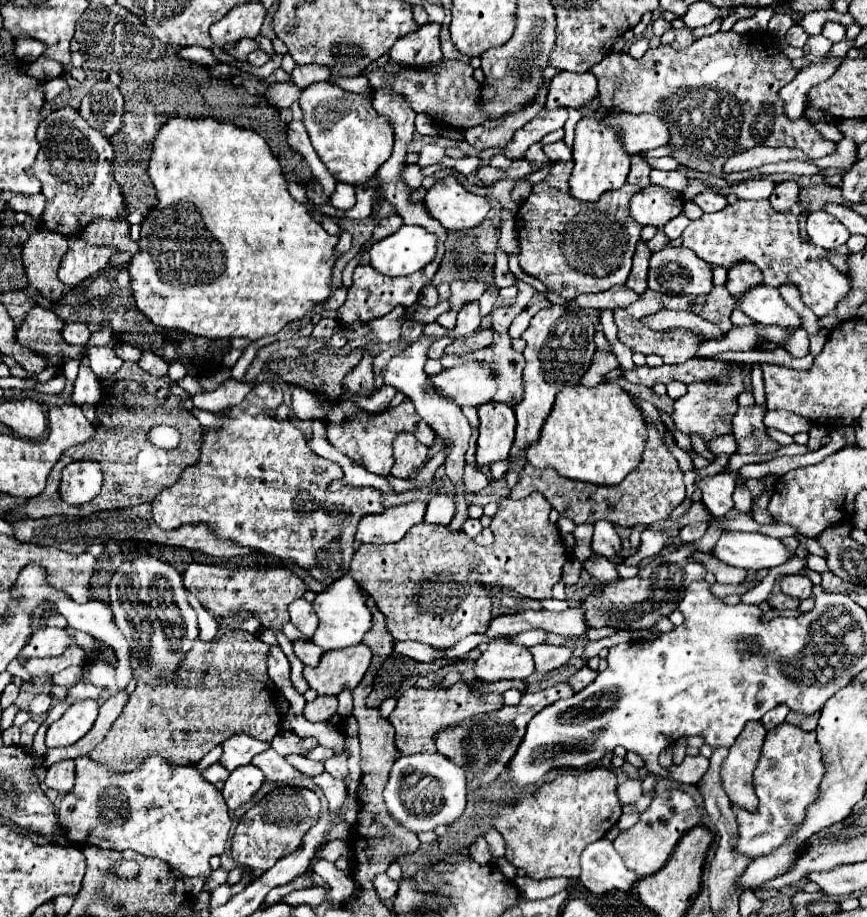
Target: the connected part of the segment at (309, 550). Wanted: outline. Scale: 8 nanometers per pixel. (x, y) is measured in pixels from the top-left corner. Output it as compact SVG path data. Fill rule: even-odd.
M277 382L257 384L241 404L231 408L229 416L225 418L227 424L221 430L205 430L199 462L185 468L181 478L151 502L153 520L161 530L175 530L185 524L205 524L219 538L271 554L279 560L285 560L289 566L299 566L311 578L329 586L349 572L349 562L355 554L353 536L357 524L367 514L385 512L383 496L377 488L349 484L343 484L337 492L331 492L331 482L343 480L341 466L313 454L305 436L291 420L277 422L265 414L281 402L283 392Z

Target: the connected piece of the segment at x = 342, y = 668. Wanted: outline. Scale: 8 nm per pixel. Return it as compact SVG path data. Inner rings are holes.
M365 644L325 652L317 668L305 668L307 684L321 696L337 696L341 690L353 690L363 680L371 650Z

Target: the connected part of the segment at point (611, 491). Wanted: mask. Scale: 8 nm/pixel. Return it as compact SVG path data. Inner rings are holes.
M649 424L647 430L649 430L649 438L647 438L641 466L637 466L617 486L593 486L577 480L571 482L557 476L553 468L533 468L531 464L525 464L523 474L509 496L513 500L521 500L531 492L541 492L547 498L547 502L559 512L559 516L565 516L575 524L595 524L597 520L607 520L615 526L633 528L639 524L645 526L655 520L663 520L685 500L683 472L679 470L677 460L671 456L657 428Z

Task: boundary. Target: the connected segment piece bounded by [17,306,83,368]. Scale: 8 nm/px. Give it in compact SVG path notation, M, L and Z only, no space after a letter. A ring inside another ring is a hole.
M35 308L29 310L29 316L21 330L17 332L17 340L27 350L41 354L47 358L47 366L63 368L71 358L81 360L83 348L69 346L61 340L61 326L63 320L47 308Z

